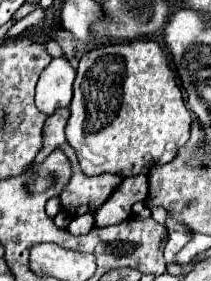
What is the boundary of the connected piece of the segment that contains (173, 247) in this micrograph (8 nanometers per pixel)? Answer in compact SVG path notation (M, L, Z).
M166 210L166 228L170 232L170 240L164 248L164 260L167 264L172 264L176 262L176 254L192 240L194 236L194 230L190 226L186 226L184 222L178 222L176 220L176 214L174 210Z

